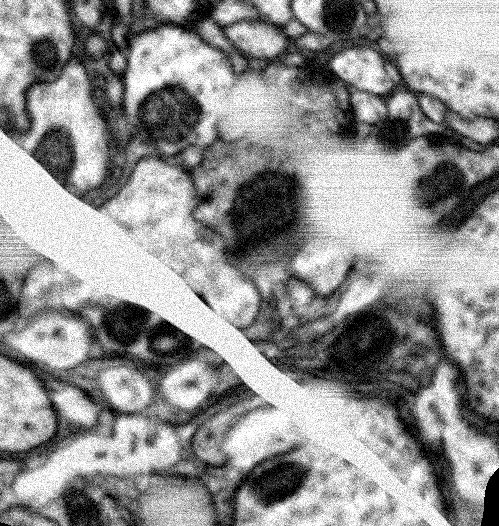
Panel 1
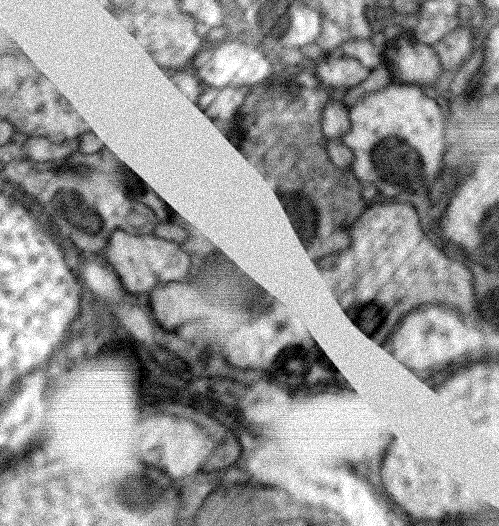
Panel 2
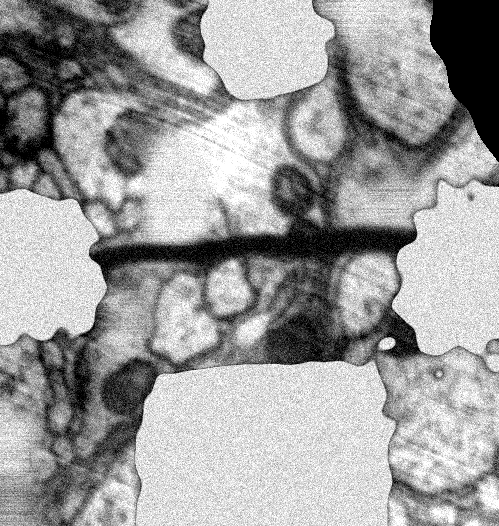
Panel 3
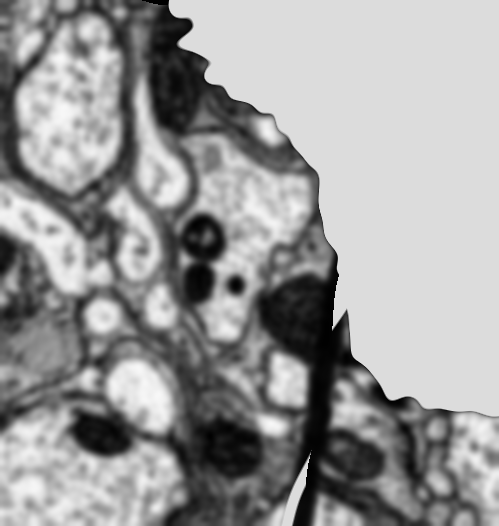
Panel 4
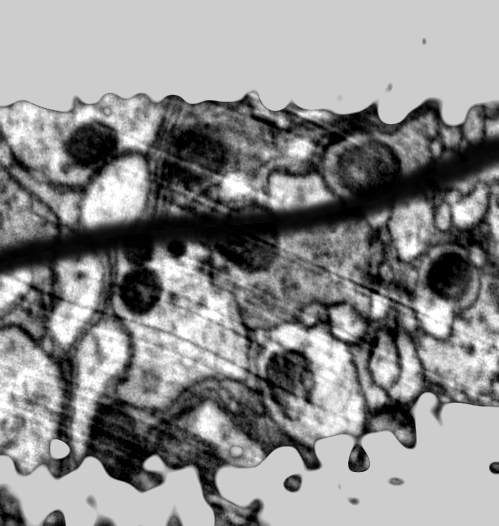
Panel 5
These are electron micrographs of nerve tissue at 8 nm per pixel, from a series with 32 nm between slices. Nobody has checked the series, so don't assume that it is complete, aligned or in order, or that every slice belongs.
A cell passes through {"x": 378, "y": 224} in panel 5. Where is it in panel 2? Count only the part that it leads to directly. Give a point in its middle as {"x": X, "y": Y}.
{"x": 222, "y": 103}

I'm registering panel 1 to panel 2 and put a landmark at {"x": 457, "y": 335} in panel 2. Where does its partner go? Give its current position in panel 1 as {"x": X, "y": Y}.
{"x": 30, "y": 338}

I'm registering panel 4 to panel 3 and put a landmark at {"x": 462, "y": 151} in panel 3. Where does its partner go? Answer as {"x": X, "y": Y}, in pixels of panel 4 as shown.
{"x": 24, "y": 204}

